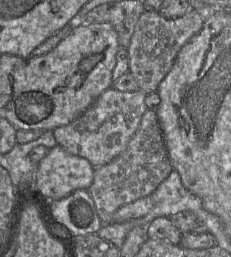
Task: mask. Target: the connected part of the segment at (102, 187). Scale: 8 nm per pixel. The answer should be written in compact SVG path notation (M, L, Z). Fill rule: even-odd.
M147 109L140 126L126 149L110 163L95 167L88 191L104 224L111 224L114 213L122 206L151 195L173 171L156 111Z

